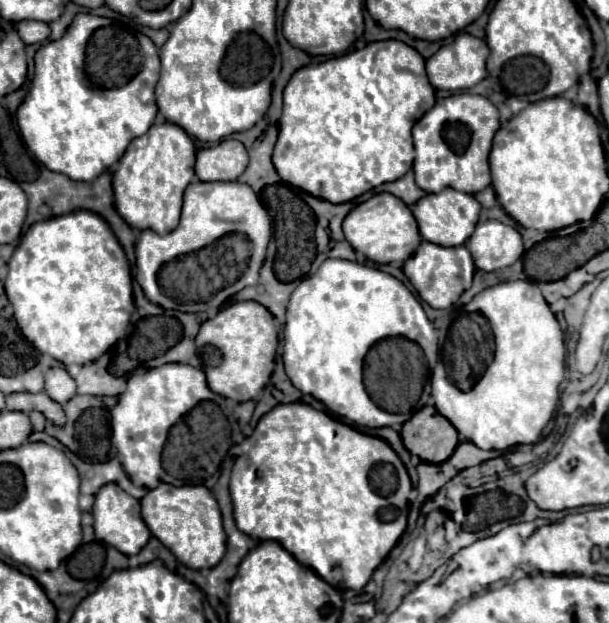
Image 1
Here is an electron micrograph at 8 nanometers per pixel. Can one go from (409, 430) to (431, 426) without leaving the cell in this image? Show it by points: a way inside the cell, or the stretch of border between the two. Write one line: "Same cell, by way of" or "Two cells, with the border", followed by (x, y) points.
Same cell, by way of (420, 428)

